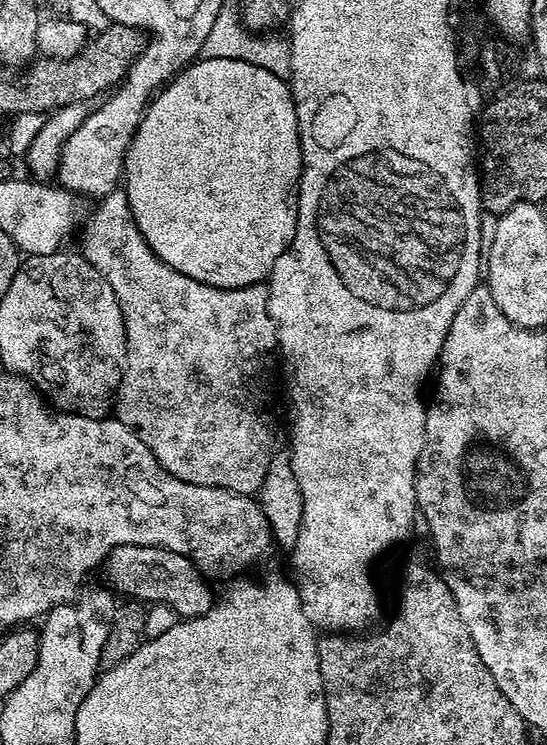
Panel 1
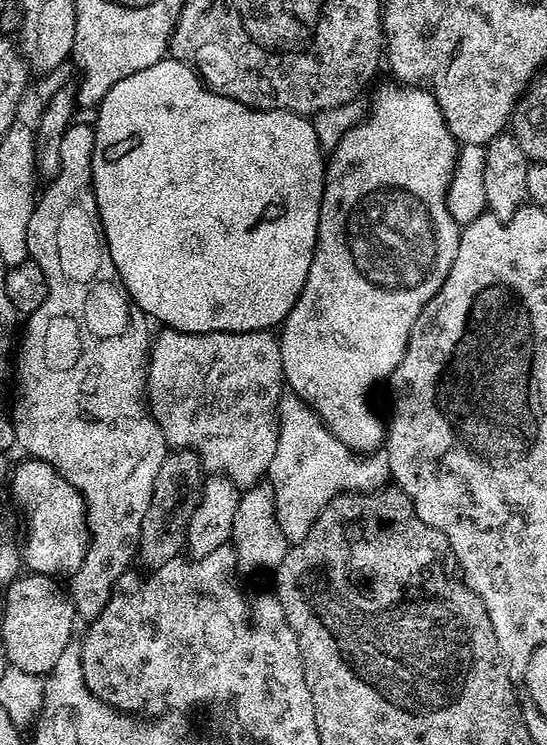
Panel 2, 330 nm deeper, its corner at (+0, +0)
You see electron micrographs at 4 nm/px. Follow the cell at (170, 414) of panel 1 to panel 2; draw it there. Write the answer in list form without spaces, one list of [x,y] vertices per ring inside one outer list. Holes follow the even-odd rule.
[[[164,328],[155,333],[148,354],[148,410],[158,422],[162,434],[166,438],[169,449],[188,448],[197,452],[200,463],[209,473],[230,478],[230,482],[238,489],[253,488],[267,477],[270,461],[274,459],[274,450],[278,450],[278,430],[280,422],[276,411],[280,395],[286,390],[284,371],[282,370],[282,354],[280,342],[275,331],[266,332],[179,332],[173,328]]]

